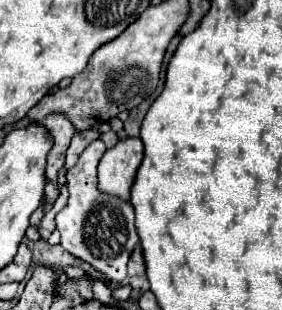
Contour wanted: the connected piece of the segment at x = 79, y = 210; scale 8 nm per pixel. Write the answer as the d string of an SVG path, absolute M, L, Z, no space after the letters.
M94 140L78 158L76 166L68 170L70 198L68 206L56 216L56 228L62 234L62 246L76 258L88 262L92 268L108 276L112 282L122 282L128 276L128 260L134 246L140 244L140 236L134 226L134 210L128 202L118 198L106 198L96 188L96 166L106 152L102 140Z

